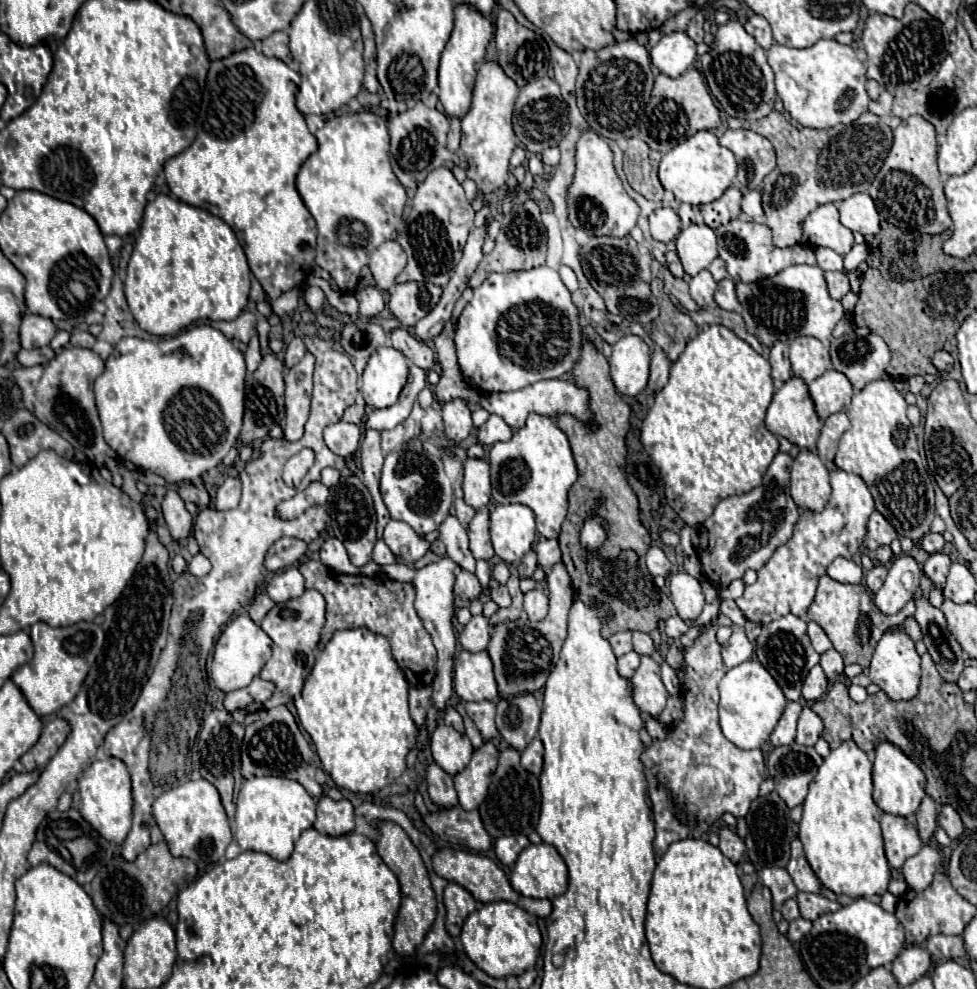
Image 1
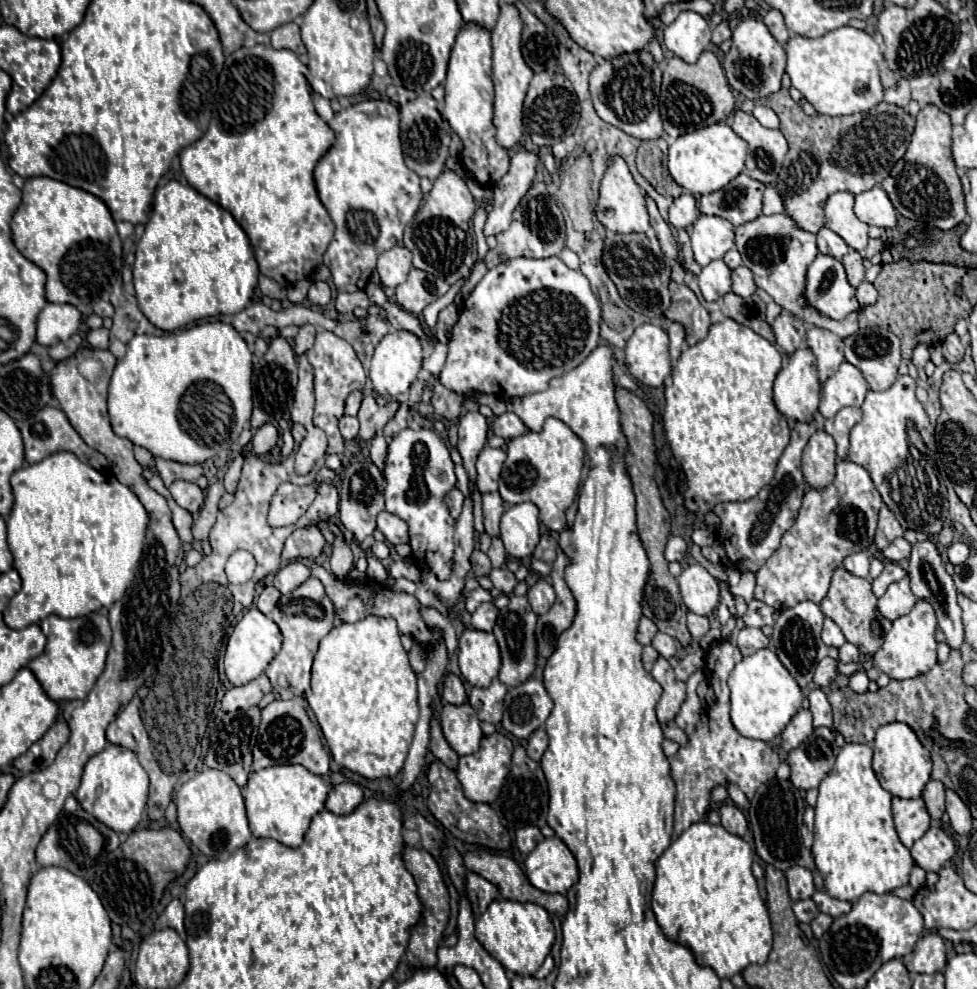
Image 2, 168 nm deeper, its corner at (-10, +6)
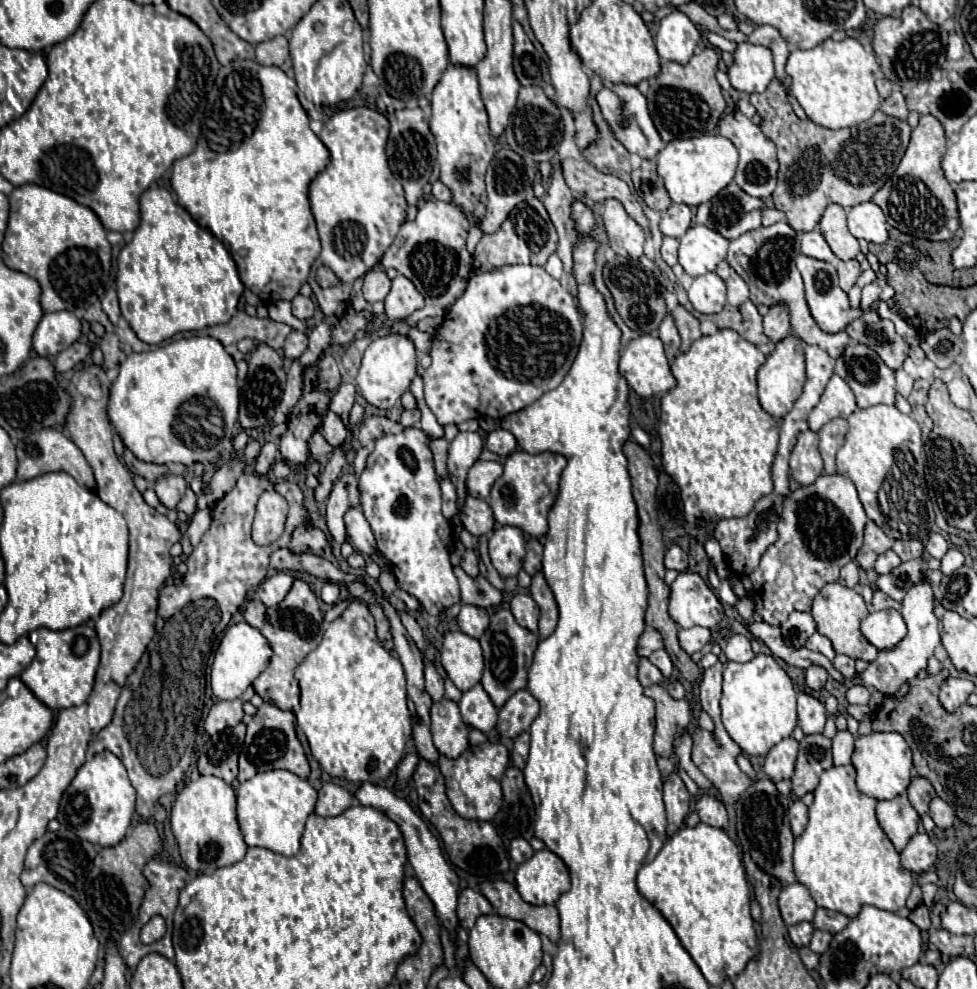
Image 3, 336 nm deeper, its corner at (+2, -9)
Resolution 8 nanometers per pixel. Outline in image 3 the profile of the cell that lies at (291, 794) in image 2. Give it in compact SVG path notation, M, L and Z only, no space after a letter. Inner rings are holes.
M266 771L254 775L236 787L238 825L248 847L264 847L274 853L294 857L300 849L300 837L308 815L314 811L318 793L306 781L290 771Z

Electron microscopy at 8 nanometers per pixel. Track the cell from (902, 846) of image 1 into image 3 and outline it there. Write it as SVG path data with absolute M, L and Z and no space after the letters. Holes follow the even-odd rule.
M900 795L892 801L878 801L876 815L882 831L888 835L888 839L900 853L912 839L912 835L918 831L920 815L914 811L906 795Z

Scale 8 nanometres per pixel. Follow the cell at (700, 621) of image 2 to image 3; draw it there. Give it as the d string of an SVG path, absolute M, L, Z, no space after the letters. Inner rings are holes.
M704 627L678 629L678 641L680 641L680 647L682 647L688 655L700 651L706 643L710 643L710 639L712 639L712 633L710 633L710 629L704 629Z

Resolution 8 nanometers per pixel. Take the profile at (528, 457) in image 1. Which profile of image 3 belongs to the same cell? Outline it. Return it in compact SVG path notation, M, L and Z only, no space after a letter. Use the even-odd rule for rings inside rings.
M514 451L504 461L504 473L496 479L492 493L490 493L490 507L494 517L502 525L520 527L524 533L540 539L548 531L548 511L552 509L558 487L560 475L566 467L566 457L560 453L544 451L538 455L530 455L526 451Z

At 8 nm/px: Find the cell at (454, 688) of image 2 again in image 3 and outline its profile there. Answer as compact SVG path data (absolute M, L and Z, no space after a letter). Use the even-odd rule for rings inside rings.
M426 665L424 667L424 677L426 677L426 691L432 697L434 703L444 699L444 681L440 677L440 673L434 669L434 665Z

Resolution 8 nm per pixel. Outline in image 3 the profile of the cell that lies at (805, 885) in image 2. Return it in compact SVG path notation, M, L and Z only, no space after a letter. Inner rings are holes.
M792 883L782 887L778 905L782 911L782 919L786 925L794 925L800 921L812 921L816 903L812 901L808 889L802 883Z

